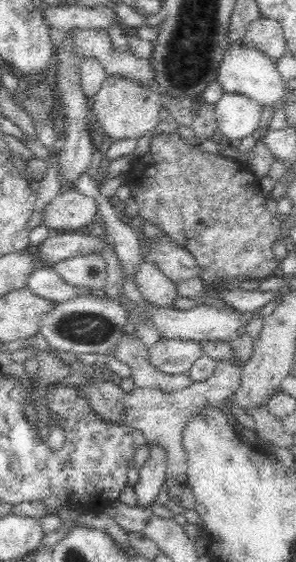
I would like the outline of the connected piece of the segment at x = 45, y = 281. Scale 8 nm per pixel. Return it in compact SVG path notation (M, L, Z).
M37 266L31 274L27 287L36 295L55 303L65 303L80 297L107 299L102 289L92 290L83 286L72 286L54 270L54 267Z

